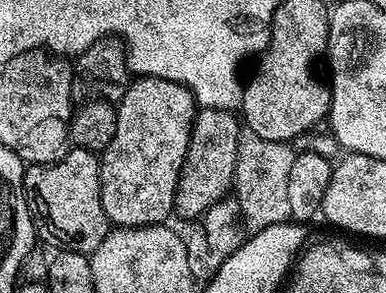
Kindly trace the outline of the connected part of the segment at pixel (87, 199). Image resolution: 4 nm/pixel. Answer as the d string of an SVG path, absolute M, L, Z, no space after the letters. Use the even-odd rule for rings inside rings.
M69 149L64 158L48 165L29 165L24 171L24 195L36 226L36 236L41 243L49 242L60 250L73 250L79 254L92 255L108 235L110 223L102 208L100 195L100 159L93 151Z

